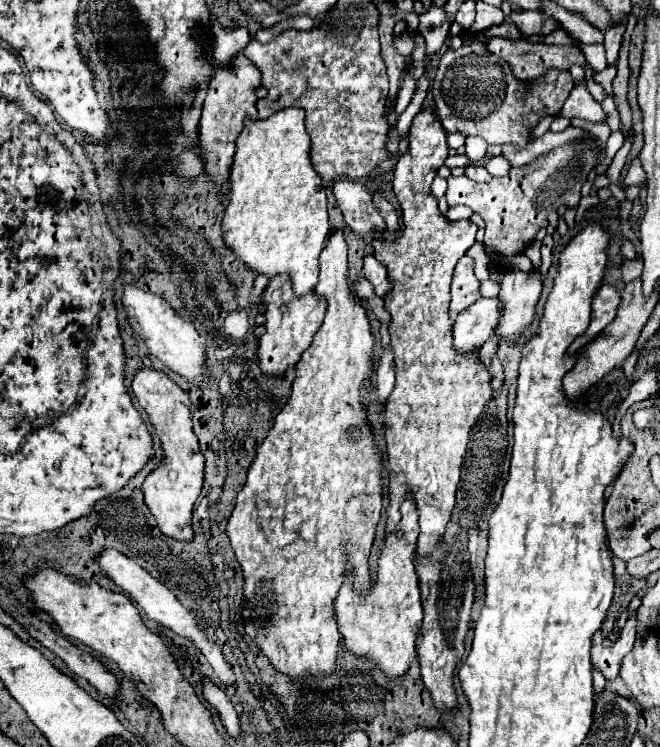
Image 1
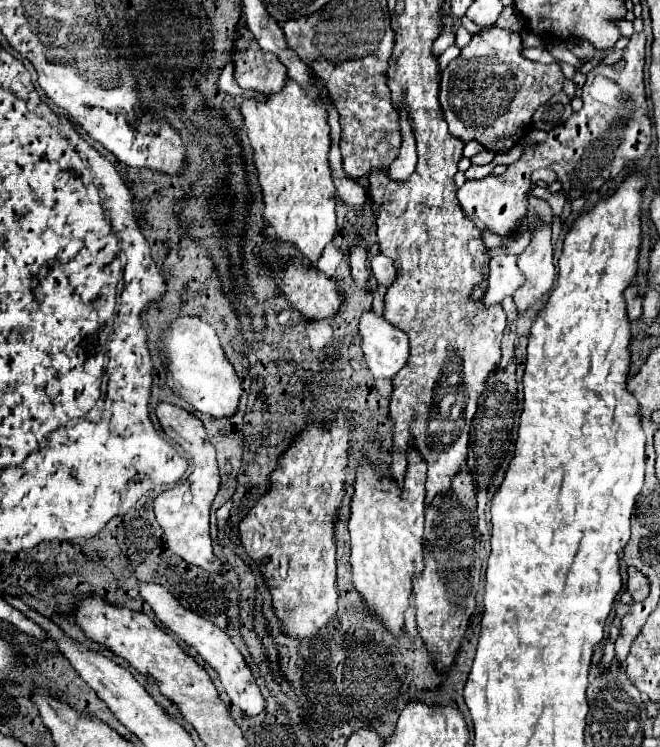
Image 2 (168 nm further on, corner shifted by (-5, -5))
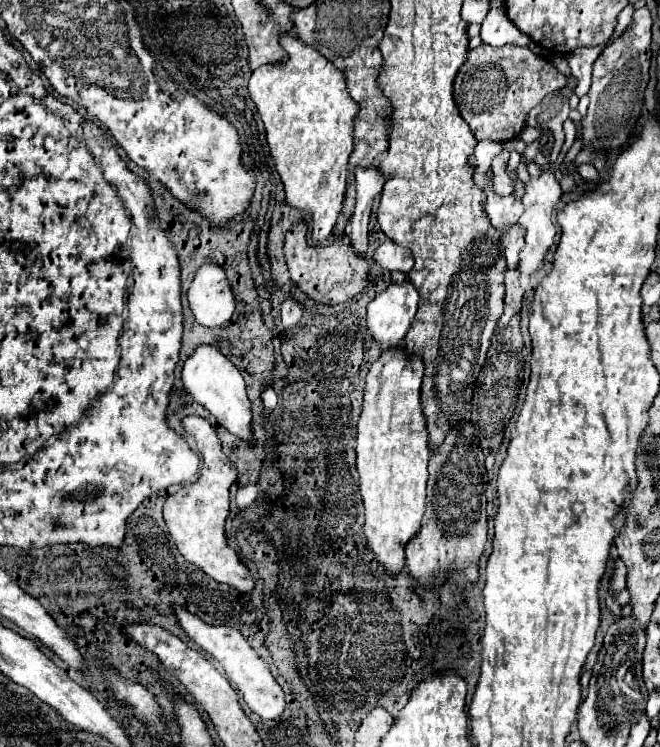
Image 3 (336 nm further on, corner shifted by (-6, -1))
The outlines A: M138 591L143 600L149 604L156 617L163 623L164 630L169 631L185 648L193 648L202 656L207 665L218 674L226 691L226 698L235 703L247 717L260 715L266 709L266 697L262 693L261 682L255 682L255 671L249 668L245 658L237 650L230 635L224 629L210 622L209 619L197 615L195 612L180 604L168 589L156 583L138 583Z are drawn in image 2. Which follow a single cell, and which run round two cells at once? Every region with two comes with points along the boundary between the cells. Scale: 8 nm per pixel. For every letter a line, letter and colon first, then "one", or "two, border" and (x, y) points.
A: one

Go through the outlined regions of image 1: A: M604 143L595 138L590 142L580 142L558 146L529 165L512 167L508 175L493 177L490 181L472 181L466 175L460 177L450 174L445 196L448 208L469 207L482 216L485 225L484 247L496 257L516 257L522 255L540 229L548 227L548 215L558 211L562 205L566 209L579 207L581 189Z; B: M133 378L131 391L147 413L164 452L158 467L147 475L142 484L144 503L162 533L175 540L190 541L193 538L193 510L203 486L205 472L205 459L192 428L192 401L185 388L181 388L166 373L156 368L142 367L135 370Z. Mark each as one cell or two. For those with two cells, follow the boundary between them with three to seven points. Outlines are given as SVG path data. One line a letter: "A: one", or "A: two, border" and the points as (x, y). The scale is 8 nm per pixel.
A: one
B: one

